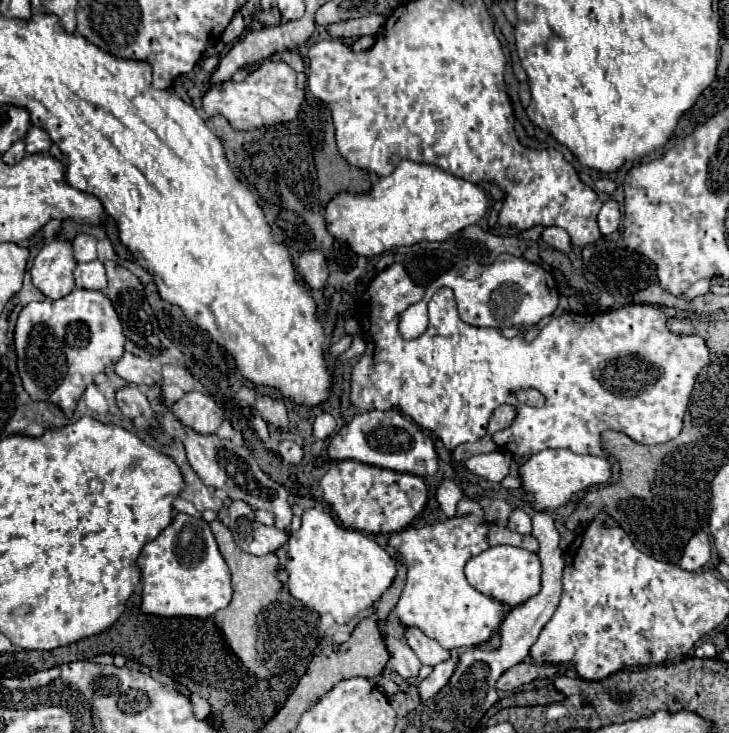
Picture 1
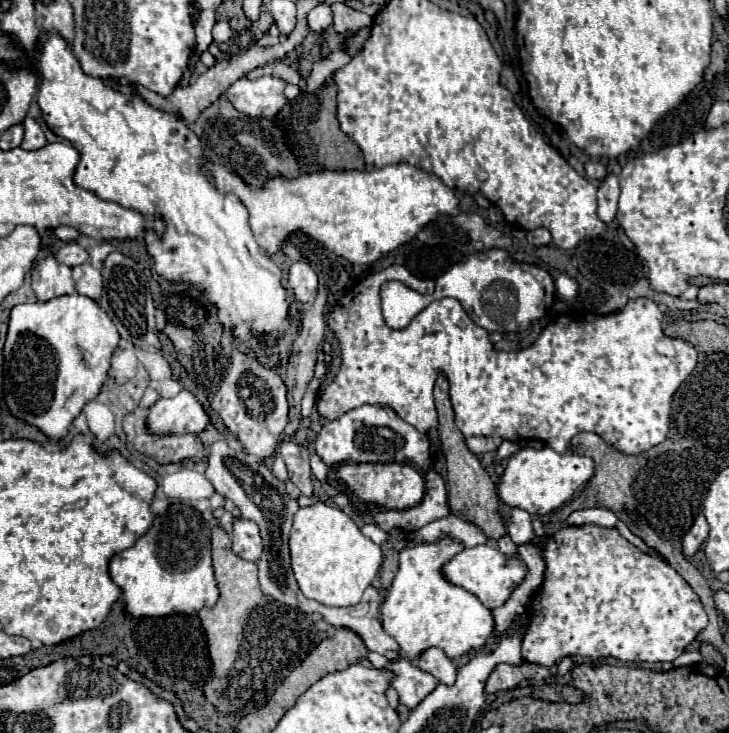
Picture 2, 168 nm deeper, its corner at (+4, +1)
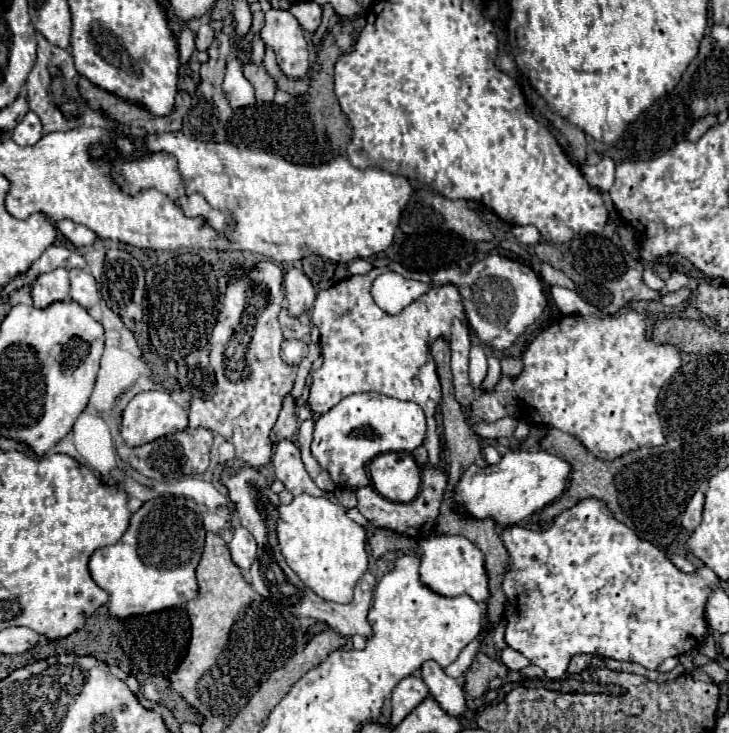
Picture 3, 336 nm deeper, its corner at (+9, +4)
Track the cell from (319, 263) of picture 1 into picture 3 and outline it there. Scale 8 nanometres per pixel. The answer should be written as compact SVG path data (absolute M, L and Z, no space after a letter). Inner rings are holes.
M290 266L284 274L284 288L286 288L288 312L292 316L298 316L300 312L306 312L312 308L316 294L310 278L302 270Z

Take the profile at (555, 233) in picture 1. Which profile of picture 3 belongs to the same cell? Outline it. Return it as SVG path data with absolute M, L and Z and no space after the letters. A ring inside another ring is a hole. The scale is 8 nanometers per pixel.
M514 226L512 228L512 234L524 246L530 246L530 244L538 244L540 242L540 232L538 232L536 226Z

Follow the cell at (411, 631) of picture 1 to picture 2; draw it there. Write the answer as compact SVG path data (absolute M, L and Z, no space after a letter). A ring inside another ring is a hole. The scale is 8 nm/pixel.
M431 647L431 649L423 651L421 657L417 659L417 665L419 665L421 671L431 673L443 685L453 685L455 683L455 675L457 675L455 663L451 659L447 659L445 653L437 647Z

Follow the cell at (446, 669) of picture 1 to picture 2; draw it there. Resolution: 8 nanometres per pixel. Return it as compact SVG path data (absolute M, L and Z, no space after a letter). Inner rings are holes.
M369 651L367 659L373 663L373 667L377 669L389 667L395 673L391 687L399 693L399 701L407 709L415 709L437 687L437 679L433 679L433 675L423 673L419 667L415 667L407 659L401 659L399 663L389 663L383 655L375 651Z

